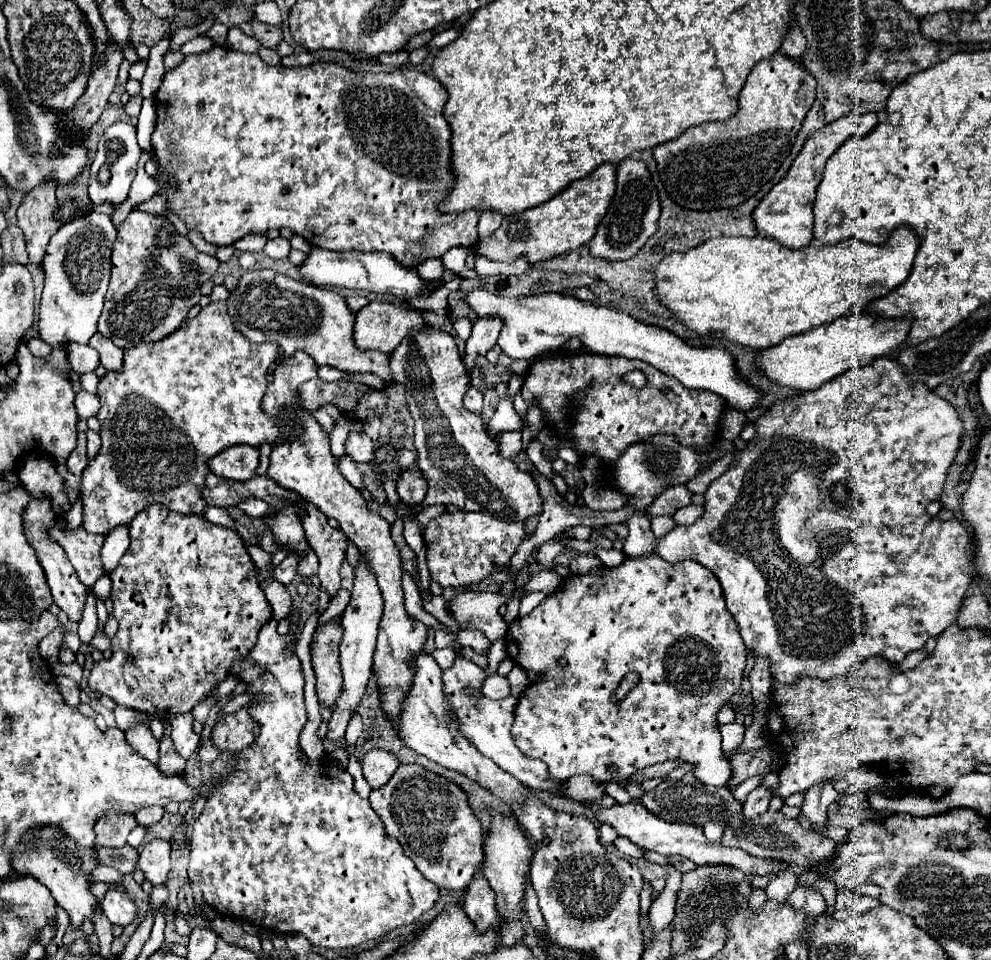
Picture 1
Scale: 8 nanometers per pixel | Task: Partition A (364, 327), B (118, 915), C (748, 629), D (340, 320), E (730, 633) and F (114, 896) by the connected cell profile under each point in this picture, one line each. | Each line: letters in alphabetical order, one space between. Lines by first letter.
A
B F
C
D
E

